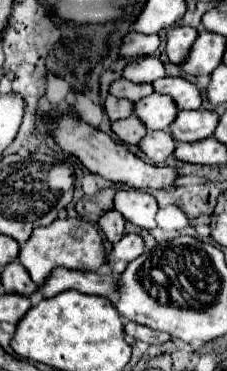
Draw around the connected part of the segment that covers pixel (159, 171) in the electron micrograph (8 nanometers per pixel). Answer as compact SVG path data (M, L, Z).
M65 116L63 120L59 120L59 124L53 128L53 136L65 152L77 156L89 172L99 174L105 180L127 184L129 188L139 188L139 190L149 190L149 188L167 190L175 186L179 178L173 166L155 166L155 164L143 162L139 156L129 152L125 144L113 142L105 132L89 126L87 122L79 122L75 116Z

